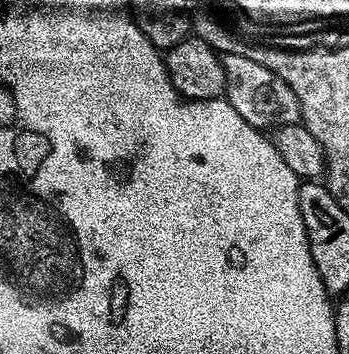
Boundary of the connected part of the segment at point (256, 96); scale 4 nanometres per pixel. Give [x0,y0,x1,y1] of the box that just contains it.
[221,53,302,130]

